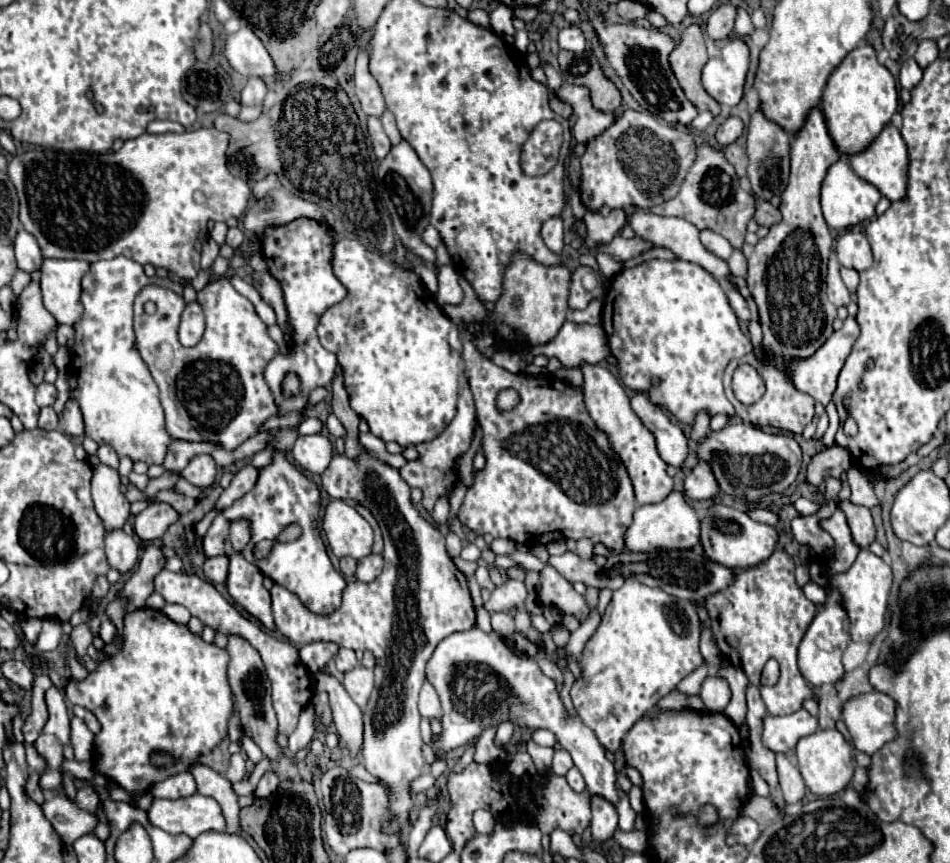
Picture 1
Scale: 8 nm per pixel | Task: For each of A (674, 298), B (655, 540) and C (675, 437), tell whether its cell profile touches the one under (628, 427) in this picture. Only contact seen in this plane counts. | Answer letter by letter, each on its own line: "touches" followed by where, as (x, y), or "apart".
A: touches (621, 382)
B: touches (658, 502)
C: touches (648, 430)

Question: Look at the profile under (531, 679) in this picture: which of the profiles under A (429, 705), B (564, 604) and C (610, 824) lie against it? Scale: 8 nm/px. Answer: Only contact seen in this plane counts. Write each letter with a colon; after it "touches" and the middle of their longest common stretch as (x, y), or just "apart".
A: touches (438, 696)
B: apart
C: touches (604, 798)

